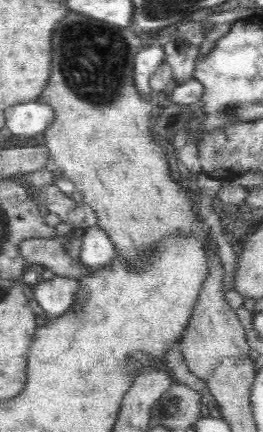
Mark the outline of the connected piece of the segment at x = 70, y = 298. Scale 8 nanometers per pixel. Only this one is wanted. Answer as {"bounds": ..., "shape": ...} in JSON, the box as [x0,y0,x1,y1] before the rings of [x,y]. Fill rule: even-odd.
{"bounds":[28,275,80,318],"shape":[[[56,275],[50,280],[39,281],[37,285],[28,289],[28,292],[46,314],[54,318],[74,308],[78,290],[80,283],[77,279]]]}

